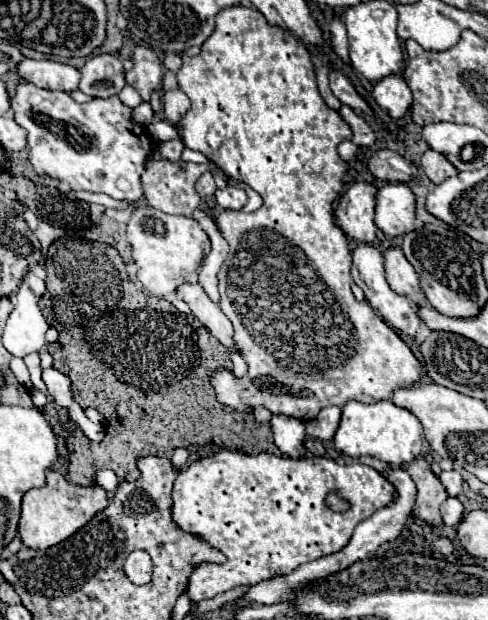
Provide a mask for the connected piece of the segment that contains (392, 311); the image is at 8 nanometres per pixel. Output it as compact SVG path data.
M359 242L357 248L353 250L353 268L351 268L351 274L353 274L353 282L365 292L365 298L367 302L371 304L371 308L383 316L383 320L395 328L397 332L405 334L405 336L411 336L415 338L417 334L417 328L421 324L421 320L417 318L415 314L415 308L411 306L411 302L407 302L407 298L403 298L403 294L395 294L391 290L391 286L387 284L385 280L385 270L383 270L383 254L377 246L373 244L365 244L365 242Z

